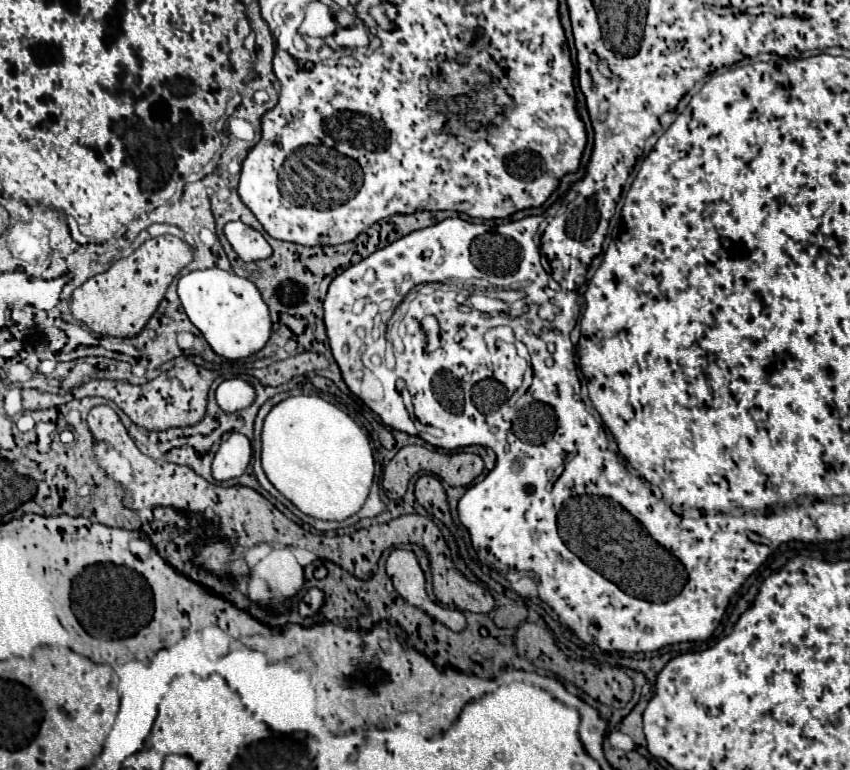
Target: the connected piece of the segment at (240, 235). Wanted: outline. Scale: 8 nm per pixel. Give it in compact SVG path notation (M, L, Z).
M231 221L225 225L224 233L229 239L231 247L235 249L235 253L239 255L239 259L243 259L245 263L271 257L273 249L257 229L249 227L241 221Z

